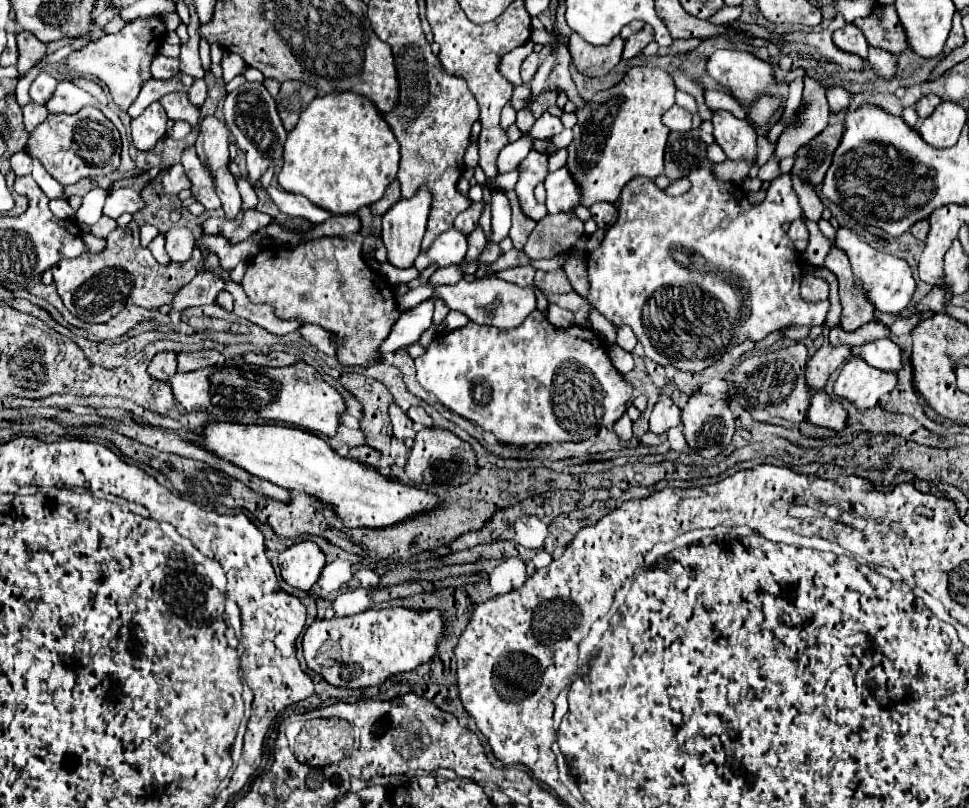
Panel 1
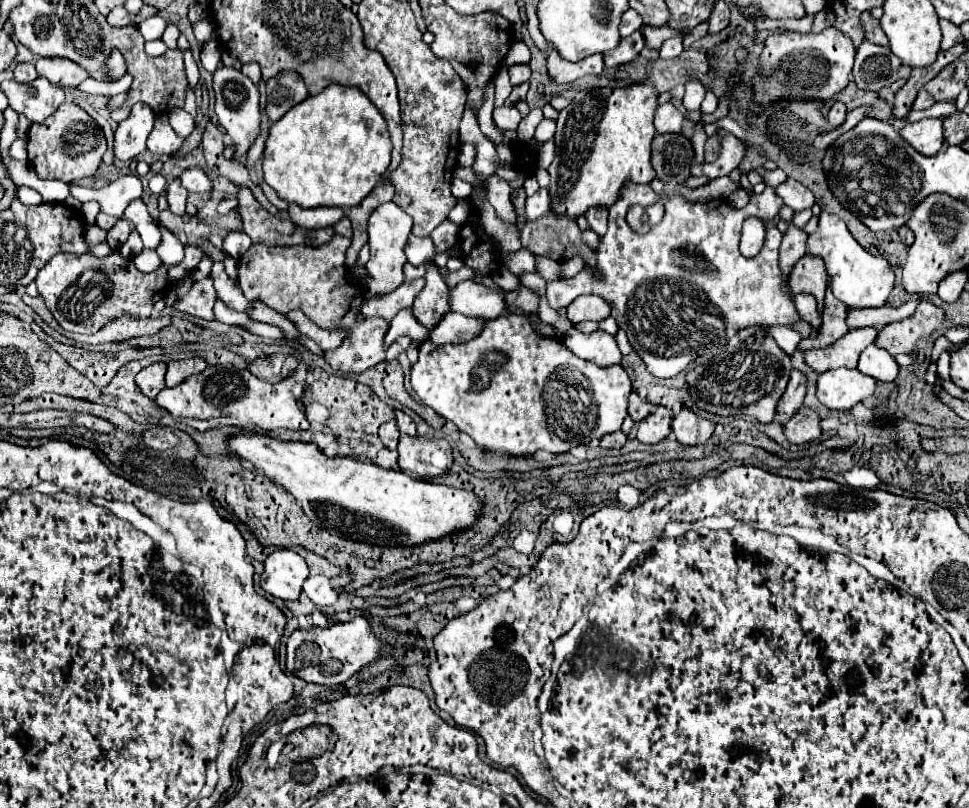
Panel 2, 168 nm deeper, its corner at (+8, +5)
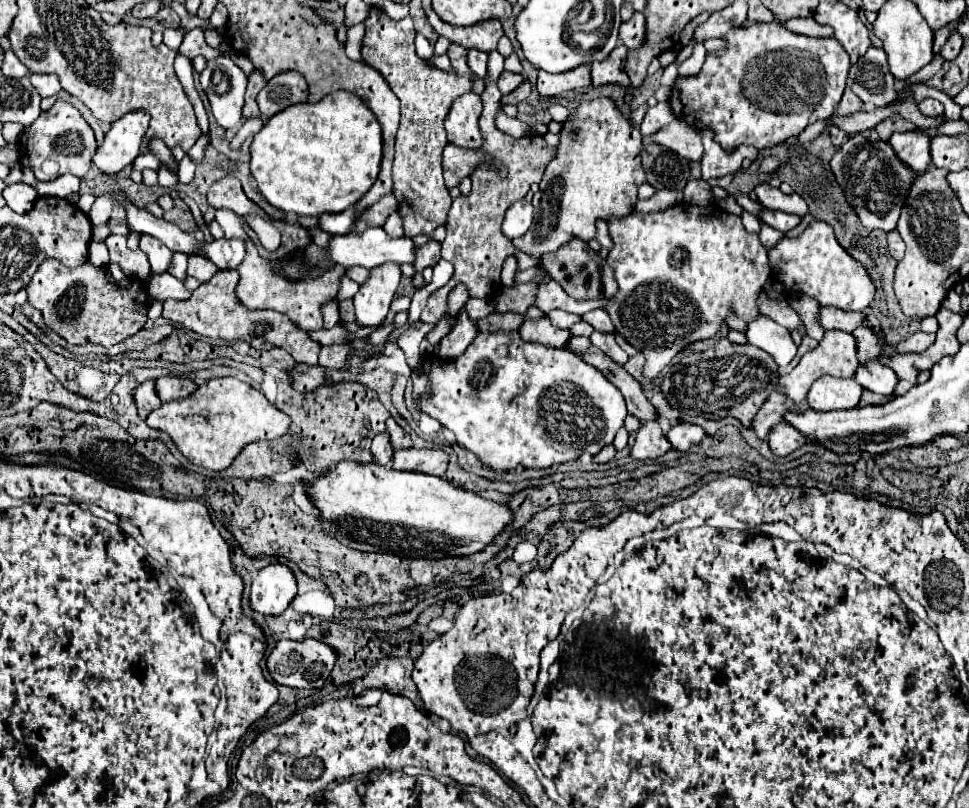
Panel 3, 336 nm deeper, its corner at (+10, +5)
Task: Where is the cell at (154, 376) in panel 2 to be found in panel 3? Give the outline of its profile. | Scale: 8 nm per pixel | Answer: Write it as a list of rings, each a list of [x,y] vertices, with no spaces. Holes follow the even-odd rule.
[[[146,381],[142,383],[136,393],[134,393],[134,401],[136,401],[136,407],[138,407],[138,415],[142,419],[146,419],[150,415],[150,411],[158,409],[162,405],[162,401],[158,399],[156,395],[156,389],[154,389],[154,381]]]

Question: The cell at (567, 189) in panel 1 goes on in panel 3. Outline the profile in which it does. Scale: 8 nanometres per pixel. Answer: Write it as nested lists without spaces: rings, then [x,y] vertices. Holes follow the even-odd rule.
[[[524,199],[516,201],[514,205],[510,205],[510,209],[508,209],[506,215],[504,215],[502,233],[504,233],[508,239],[522,237],[522,235],[530,229],[532,217],[534,217],[534,207],[532,207],[532,203],[528,203],[528,201],[524,201]]]

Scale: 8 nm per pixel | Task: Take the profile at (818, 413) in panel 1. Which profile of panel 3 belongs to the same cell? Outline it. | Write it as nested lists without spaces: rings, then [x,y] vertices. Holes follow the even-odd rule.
[[[784,421],[774,425],[774,429],[770,429],[770,435],[768,435],[768,445],[772,453],[778,457],[790,455],[792,451],[800,449],[804,443],[806,443],[806,437],[802,437],[802,433],[798,433],[794,427],[786,425]]]

